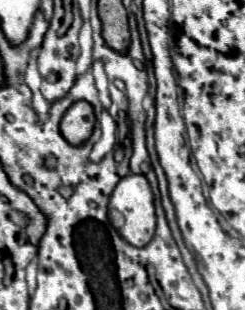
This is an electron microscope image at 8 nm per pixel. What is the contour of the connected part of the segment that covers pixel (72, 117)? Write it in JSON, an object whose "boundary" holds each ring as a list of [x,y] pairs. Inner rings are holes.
{"boundary":[[[79,100],[79,102],[73,102],[65,112],[61,120],[61,134],[69,144],[79,146],[85,140],[89,140],[93,126],[95,126],[93,106],[85,100]]]}

